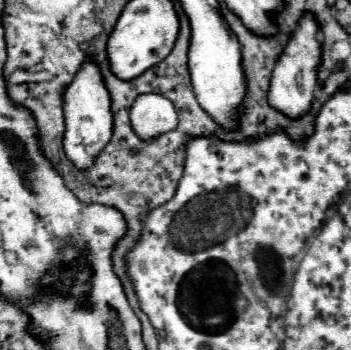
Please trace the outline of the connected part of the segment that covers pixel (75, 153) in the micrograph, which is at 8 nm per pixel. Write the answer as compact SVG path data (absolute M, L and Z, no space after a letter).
M85 62L65 92L63 150L65 150L67 158L75 164L75 168L79 168L79 170L91 168L91 164L95 162L99 152L111 140L111 134L113 134L111 128L113 128L113 114L111 114L109 92L103 84L103 78L101 78L97 64Z

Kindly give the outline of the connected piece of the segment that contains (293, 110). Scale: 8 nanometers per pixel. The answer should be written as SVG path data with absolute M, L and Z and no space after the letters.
M305 14L297 26L297 32L293 34L287 48L283 50L271 76L271 88L267 100L271 108L293 120L307 114L313 104L313 94L317 88L317 66L321 62L321 44L317 40L317 34L319 34L317 20L313 18L313 14Z

